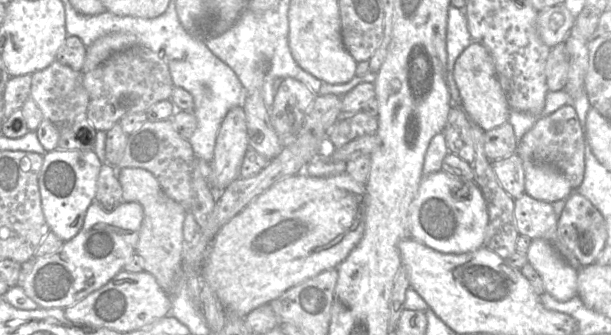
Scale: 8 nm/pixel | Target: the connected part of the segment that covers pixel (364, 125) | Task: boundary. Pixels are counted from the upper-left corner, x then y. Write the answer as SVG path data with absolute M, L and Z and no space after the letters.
M362 110L355 114L340 114L327 130L326 137L335 148L340 148L356 138L376 134L377 129L378 117Z

